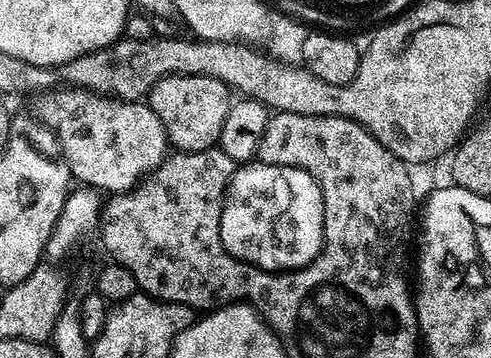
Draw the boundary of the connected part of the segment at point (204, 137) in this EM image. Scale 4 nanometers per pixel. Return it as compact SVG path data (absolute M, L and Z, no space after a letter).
M165 76L147 97L149 109L163 122L170 145L179 152L202 152L218 147L223 121L231 103L231 90L210 76Z

